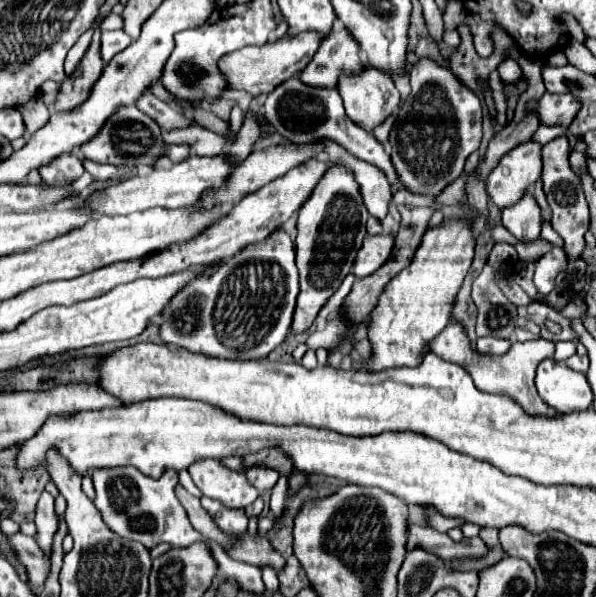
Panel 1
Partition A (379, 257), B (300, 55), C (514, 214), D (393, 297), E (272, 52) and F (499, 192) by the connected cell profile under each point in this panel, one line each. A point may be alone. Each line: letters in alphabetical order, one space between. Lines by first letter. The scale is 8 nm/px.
A
B E
C
D
F

